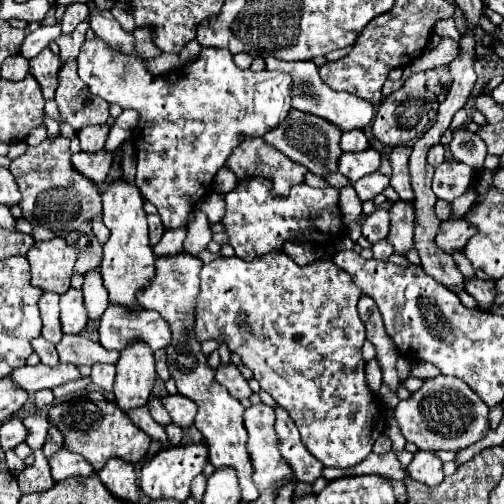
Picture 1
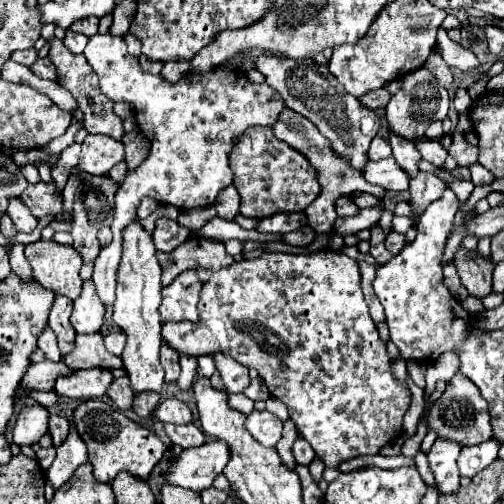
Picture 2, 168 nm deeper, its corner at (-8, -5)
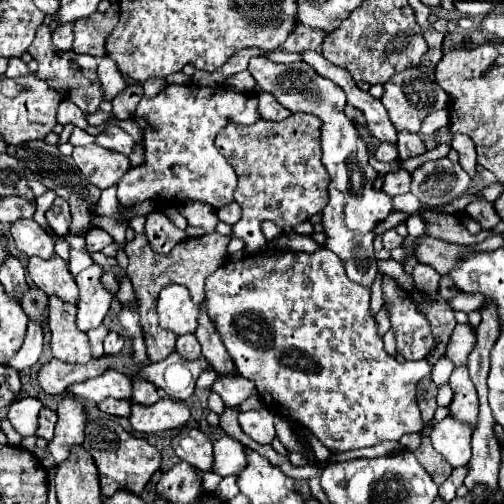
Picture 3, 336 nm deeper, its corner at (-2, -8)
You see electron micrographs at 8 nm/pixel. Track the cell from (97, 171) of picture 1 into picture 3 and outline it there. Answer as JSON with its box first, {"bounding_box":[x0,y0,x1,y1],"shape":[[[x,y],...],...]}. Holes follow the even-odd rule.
{"bounding_box":[46,198,70,236],"shape":[[[56,198],[54,204],[50,206],[50,210],[46,212],[46,220],[50,224],[50,228],[58,234],[58,236],[64,236],[68,234],[70,230],[70,208],[69,204],[63,198]]]}

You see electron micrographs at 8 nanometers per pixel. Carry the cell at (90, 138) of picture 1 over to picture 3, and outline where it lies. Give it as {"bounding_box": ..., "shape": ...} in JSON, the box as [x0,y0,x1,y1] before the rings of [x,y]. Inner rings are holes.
{"bounding_box":[72,144,130,190],"shape":[[[88,144],[82,148],[74,148],[72,158],[80,172],[100,190],[118,184],[118,180],[130,168],[130,162],[120,152],[110,152],[102,146]]]}

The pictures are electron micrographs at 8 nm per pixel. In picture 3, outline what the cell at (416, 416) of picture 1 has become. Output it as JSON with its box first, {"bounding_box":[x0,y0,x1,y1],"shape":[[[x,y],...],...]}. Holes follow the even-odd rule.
{"bounding_box":[448,368,478,430],"shape":[[[454,368],[450,376],[450,386],[454,390],[454,398],[448,406],[448,416],[454,416],[454,420],[462,420],[470,424],[470,428],[476,430],[478,426],[478,394],[476,388],[468,376],[466,368]]]}

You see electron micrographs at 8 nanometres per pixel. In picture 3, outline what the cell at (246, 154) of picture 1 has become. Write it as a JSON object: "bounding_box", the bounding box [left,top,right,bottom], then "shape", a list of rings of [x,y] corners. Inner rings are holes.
{"bounding_box":[216,114,330,254],"shape":[[[290,114],[288,120],[278,124],[264,120],[250,126],[230,124],[216,136],[216,148],[238,176],[234,198],[242,206],[242,218],[232,228],[234,236],[244,240],[248,254],[266,248],[260,232],[262,220],[272,220],[282,230],[292,230],[328,204],[330,178],[320,162],[320,120],[316,116]]]}

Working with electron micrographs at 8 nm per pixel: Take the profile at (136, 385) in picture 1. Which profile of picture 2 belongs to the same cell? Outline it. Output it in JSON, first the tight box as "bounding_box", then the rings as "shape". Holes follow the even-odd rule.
{"bounding_box":[114,221,164,393],"shape":[[[138,221],[128,225],[124,231],[124,253],[118,269],[118,289],[114,301],[114,323],[126,333],[126,347],[122,353],[124,369],[128,371],[130,385],[136,393],[140,391],[160,391],[164,383],[164,369],[158,359],[162,343],[162,323],[158,307],[162,303],[162,285],[160,285],[160,265],[156,261],[156,247],[152,235],[148,235]]]}

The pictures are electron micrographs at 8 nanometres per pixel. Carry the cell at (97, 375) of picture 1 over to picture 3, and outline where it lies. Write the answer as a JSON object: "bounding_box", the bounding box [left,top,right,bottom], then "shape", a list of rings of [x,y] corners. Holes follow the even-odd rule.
{"bounding_box":[98,398,130,418],"shape":[[[106,398],[98,404],[100,412],[104,414],[112,414],[112,416],[124,416],[128,418],[130,416],[130,400],[114,400],[114,398]]]}

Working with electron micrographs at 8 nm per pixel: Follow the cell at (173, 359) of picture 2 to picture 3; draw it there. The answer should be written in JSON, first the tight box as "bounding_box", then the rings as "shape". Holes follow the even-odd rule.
{"bounding_box":[126,234,230,362],"shape":[[[136,234],[132,242],[126,244],[126,254],[130,258],[128,264],[128,276],[134,284],[134,292],[136,298],[140,300],[140,322],[142,322],[142,330],[144,330],[144,340],[146,340],[146,350],[152,362],[164,360],[166,356],[170,356],[174,352],[174,342],[176,342],[176,334],[166,332],[164,328],[158,326],[158,318],[156,318],[156,300],[158,294],[164,286],[176,282],[188,288],[190,296],[194,298],[196,304],[200,304],[204,300],[204,280],[222,264],[226,264],[228,260],[228,246],[230,238],[222,236],[222,234],[208,234],[208,236],[200,236],[200,238],[186,238],[182,240],[168,256],[160,256],[156,252],[152,252],[146,234]]]}

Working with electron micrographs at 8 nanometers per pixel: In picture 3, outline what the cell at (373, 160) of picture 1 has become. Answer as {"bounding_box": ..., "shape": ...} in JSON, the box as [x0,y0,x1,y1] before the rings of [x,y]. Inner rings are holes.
{"bounding_box":[382,170,410,196],"shape":[[[406,170],[388,172],[388,174],[384,174],[382,180],[384,180],[382,192],[386,192],[388,196],[398,196],[398,194],[410,192],[410,174]]]}

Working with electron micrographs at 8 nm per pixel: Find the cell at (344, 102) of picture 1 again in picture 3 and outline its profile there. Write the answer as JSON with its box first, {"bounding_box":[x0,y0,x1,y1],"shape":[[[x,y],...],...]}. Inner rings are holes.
{"bounding_box":[248,56,392,288],"shape":[[[258,56],[250,60],[248,70],[256,84],[264,92],[270,92],[284,108],[290,112],[310,112],[322,120],[322,164],[330,174],[330,202],[322,210],[322,224],[328,234],[326,248],[342,258],[350,280],[362,284],[362,288],[372,288],[378,274],[376,256],[372,250],[372,228],[392,212],[392,198],[384,192],[372,190],[372,182],[378,174],[368,164],[368,146],[364,138],[358,134],[356,124],[344,114],[346,96],[342,88],[318,76],[318,72],[304,62],[276,64],[264,56]]]}

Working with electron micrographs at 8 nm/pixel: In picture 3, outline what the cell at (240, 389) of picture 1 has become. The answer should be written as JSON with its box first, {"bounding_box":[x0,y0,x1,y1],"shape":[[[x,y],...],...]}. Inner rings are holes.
{"bounding_box":[196,304,236,376],"shape":[[[200,304],[200,318],[198,318],[198,328],[196,328],[196,338],[198,338],[200,346],[202,346],[202,356],[210,362],[212,370],[218,376],[236,374],[234,362],[230,360],[230,356],[228,356],[218,332],[214,330],[214,324],[206,316],[204,304]]]}

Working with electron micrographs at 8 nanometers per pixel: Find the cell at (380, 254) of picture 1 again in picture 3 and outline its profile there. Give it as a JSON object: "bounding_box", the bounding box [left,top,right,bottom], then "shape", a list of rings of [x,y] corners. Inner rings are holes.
{"bounding_box":[382,228,402,250],"shape":[[[390,228],[390,230],[386,230],[384,234],[382,234],[382,242],[384,242],[384,248],[386,250],[394,250],[394,248],[400,248],[402,246],[402,236],[394,230],[394,228]]]}

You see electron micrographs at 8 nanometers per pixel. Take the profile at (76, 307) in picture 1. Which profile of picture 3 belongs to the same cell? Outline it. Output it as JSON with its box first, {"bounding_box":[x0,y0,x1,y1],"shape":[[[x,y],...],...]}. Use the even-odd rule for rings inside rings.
{"bounding_box":[76,264,112,332],"shape":[[[92,264],[76,276],[76,284],[80,288],[80,300],[76,304],[76,328],[82,332],[98,328],[112,302],[112,296],[100,284],[100,276],[102,268],[98,264]]]}

